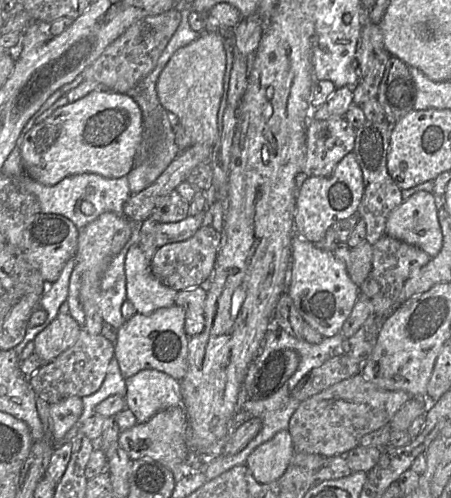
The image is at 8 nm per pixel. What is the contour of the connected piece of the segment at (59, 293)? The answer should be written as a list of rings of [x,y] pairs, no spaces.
[[[70,259],[62,269],[59,278],[48,284],[40,298],[40,307],[47,312],[47,319],[40,325],[49,325],[59,314],[60,306],[67,300],[70,276],[75,267],[75,260]]]

